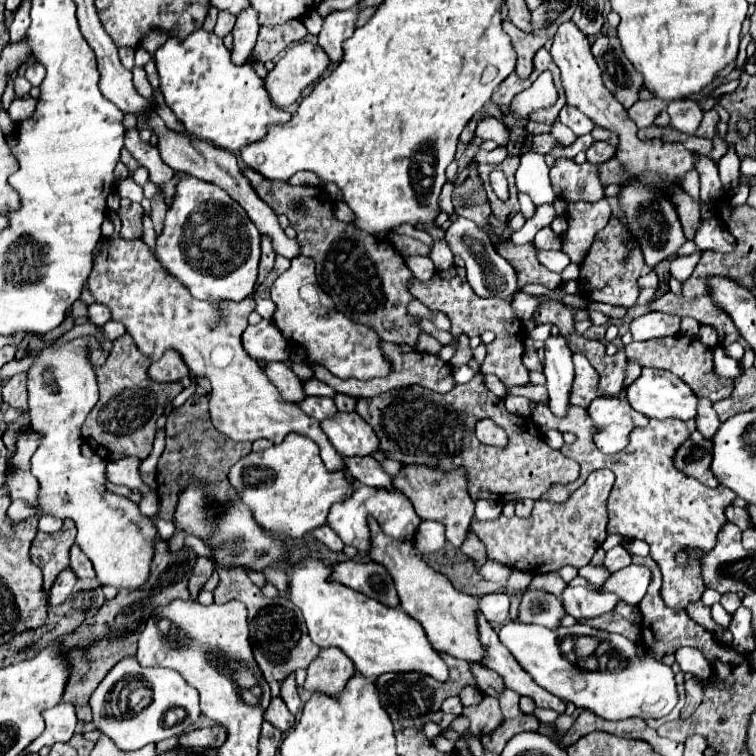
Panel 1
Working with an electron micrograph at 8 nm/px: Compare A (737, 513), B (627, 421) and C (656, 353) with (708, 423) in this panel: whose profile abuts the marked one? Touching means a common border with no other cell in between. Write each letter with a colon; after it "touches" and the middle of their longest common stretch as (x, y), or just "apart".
A: apart
B: apart
C: touches (707, 398)

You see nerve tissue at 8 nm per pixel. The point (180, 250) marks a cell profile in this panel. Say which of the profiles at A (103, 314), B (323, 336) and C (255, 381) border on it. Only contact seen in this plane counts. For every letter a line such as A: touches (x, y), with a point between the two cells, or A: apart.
A: apart
B: touches (275, 309)
C: touches (195, 296)

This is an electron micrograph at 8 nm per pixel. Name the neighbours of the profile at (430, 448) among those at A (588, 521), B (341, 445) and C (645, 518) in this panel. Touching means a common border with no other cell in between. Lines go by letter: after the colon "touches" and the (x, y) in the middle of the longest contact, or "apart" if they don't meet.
A: touches (527, 498)
B: touches (370, 426)
C: touches (567, 482)

